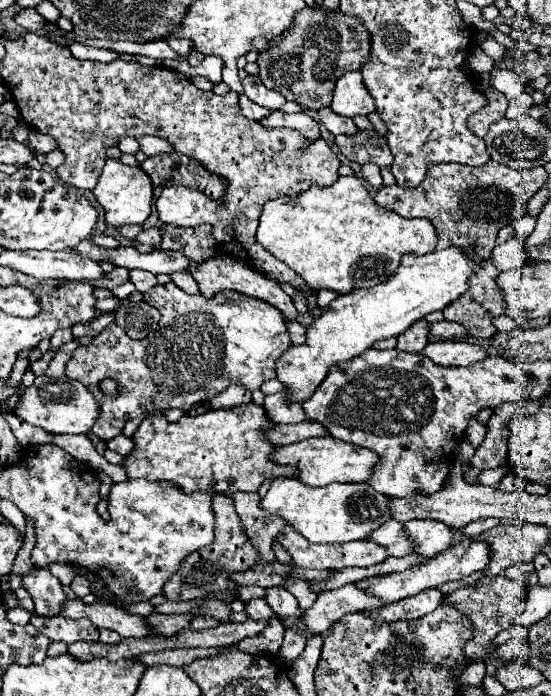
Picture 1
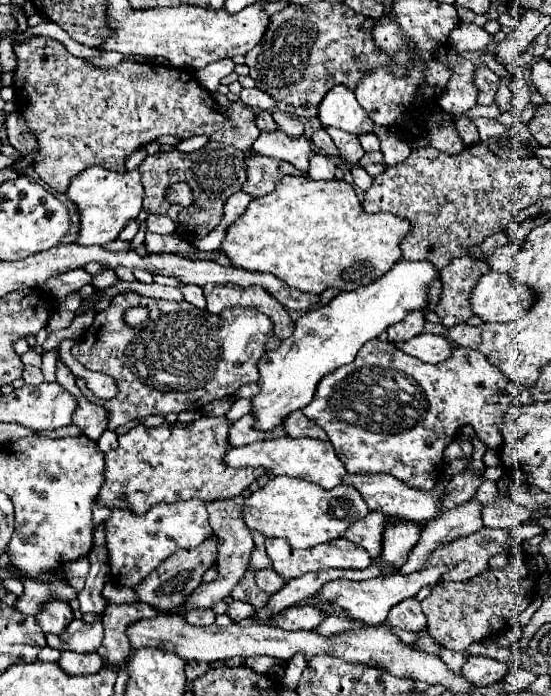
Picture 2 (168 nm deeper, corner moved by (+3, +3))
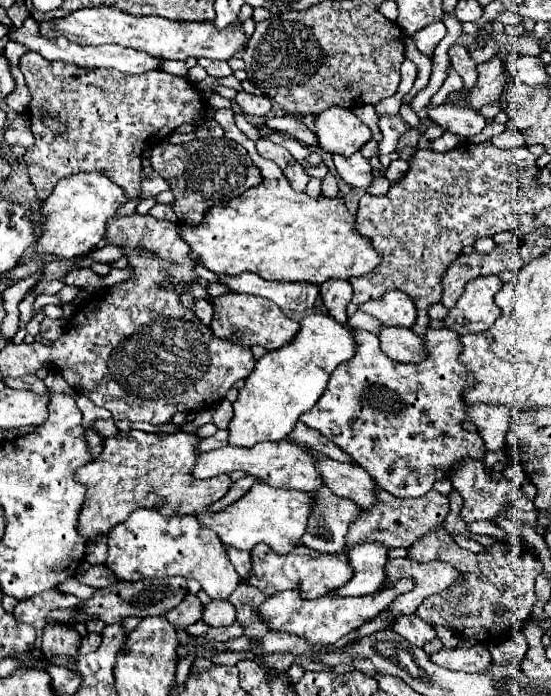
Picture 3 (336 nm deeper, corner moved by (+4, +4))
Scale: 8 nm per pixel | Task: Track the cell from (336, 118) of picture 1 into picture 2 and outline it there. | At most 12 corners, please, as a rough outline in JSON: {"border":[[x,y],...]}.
{"border":[[326,129],[348,169],[358,167],[364,149],[356,135]]}

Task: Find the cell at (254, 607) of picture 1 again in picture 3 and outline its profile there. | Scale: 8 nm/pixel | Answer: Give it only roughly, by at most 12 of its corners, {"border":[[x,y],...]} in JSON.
{"border":[[211,600],[203,620],[209,626],[231,626],[237,620],[229,600]]}

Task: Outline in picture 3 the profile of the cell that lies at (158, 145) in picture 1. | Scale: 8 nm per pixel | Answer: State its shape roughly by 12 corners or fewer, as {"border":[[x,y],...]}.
{"border":[[231,109],[263,182],[181,238],[215,274],[323,284],[381,258],[341,196],[291,190]]}

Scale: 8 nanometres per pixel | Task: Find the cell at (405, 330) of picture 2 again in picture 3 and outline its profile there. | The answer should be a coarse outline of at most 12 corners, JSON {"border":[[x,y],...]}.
{"border":[[389,290],[359,310],[379,318],[383,326],[413,328],[413,300]]}

